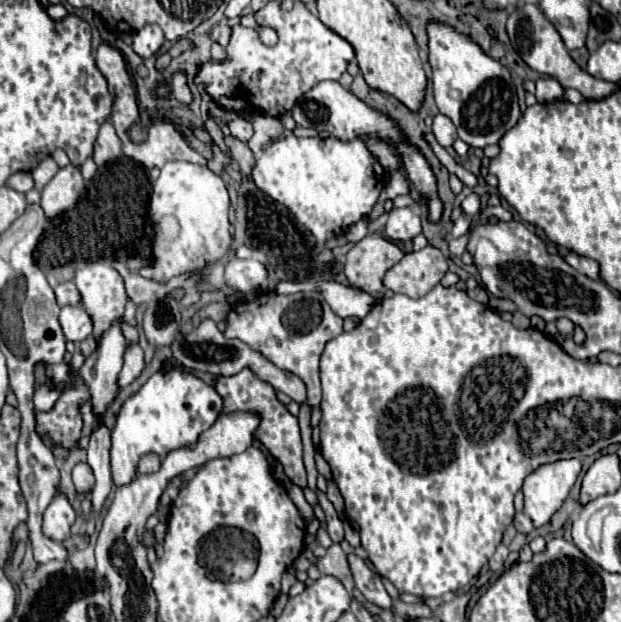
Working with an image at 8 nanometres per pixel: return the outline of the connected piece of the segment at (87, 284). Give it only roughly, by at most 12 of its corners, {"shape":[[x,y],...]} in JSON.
{"shape":[[90,262],[74,284],[92,318],[92,336],[120,324],[128,342],[138,330],[122,322],[128,294],[116,268]]}

